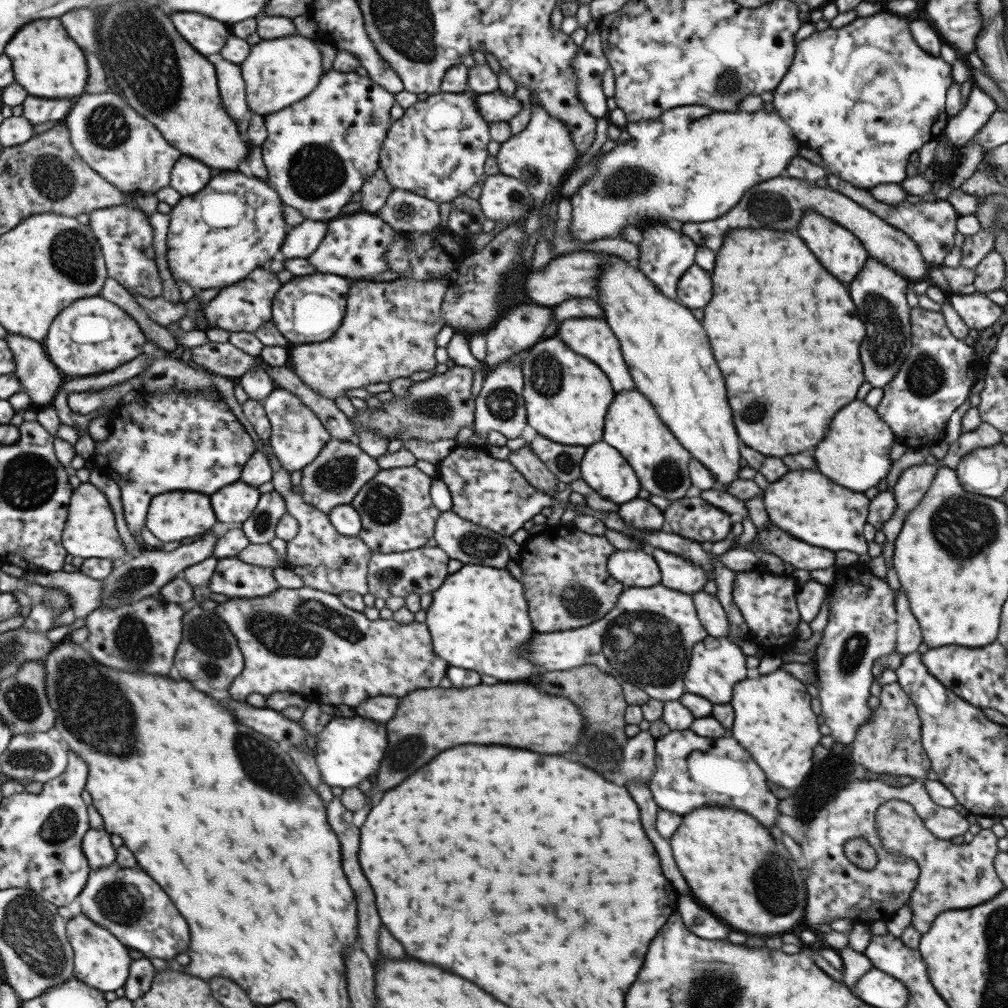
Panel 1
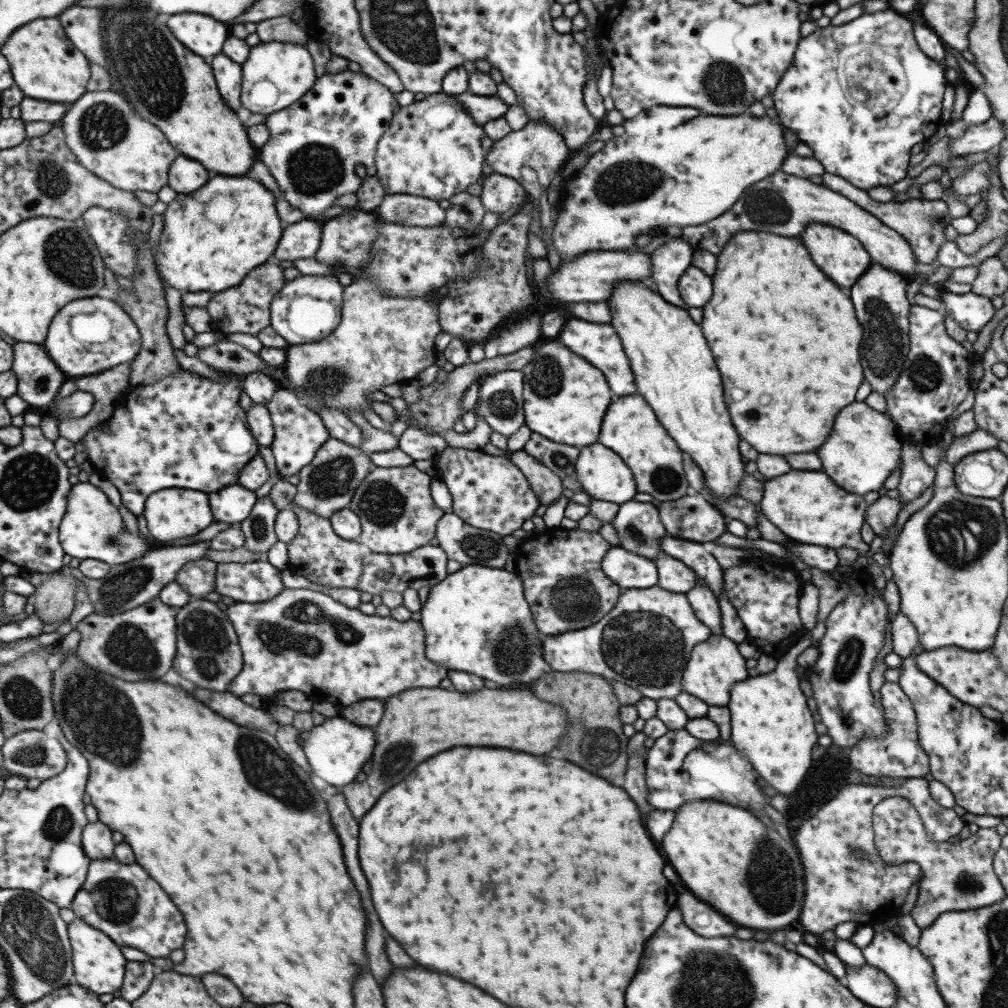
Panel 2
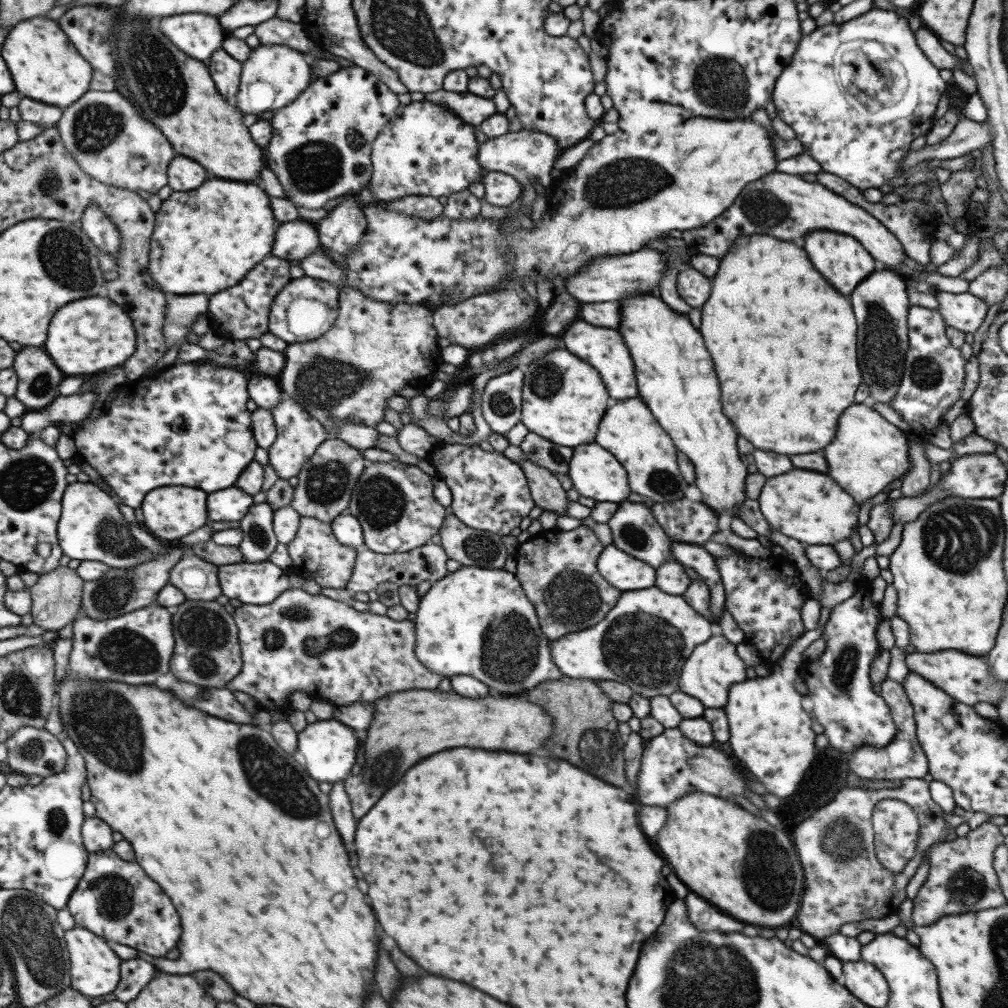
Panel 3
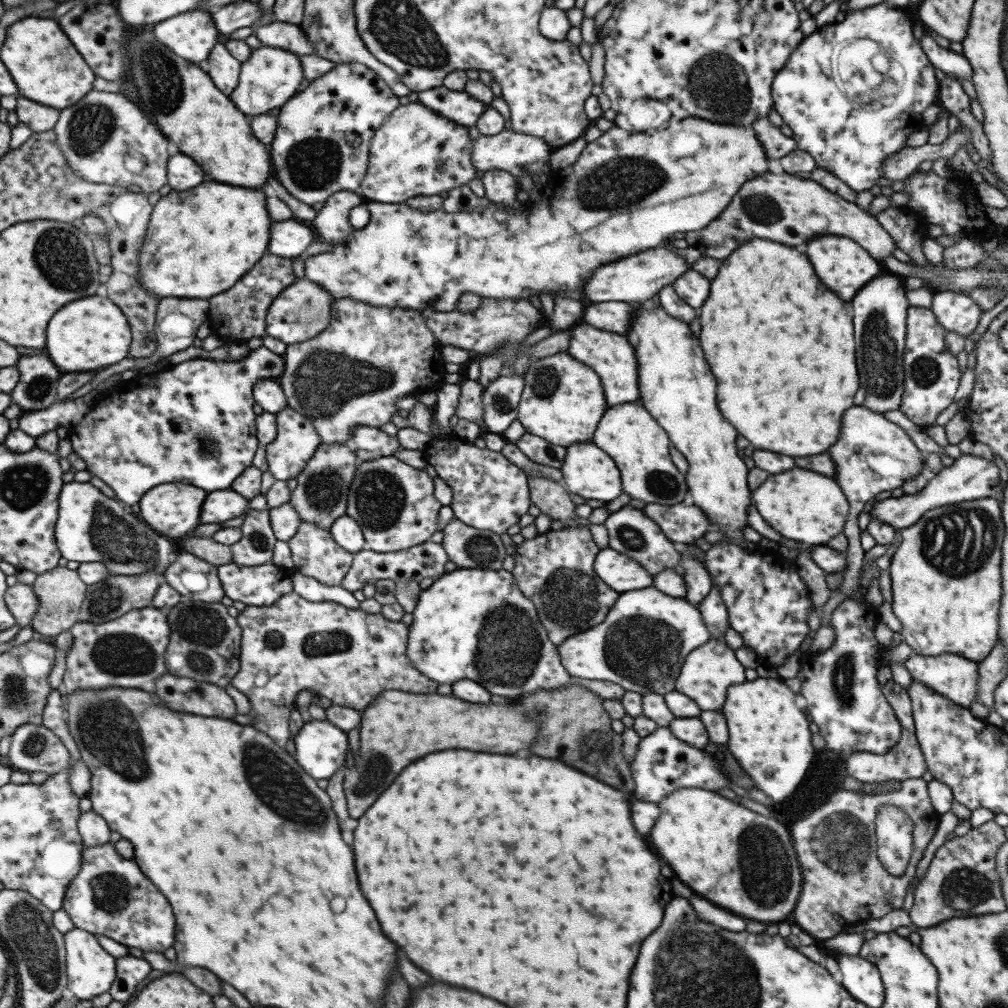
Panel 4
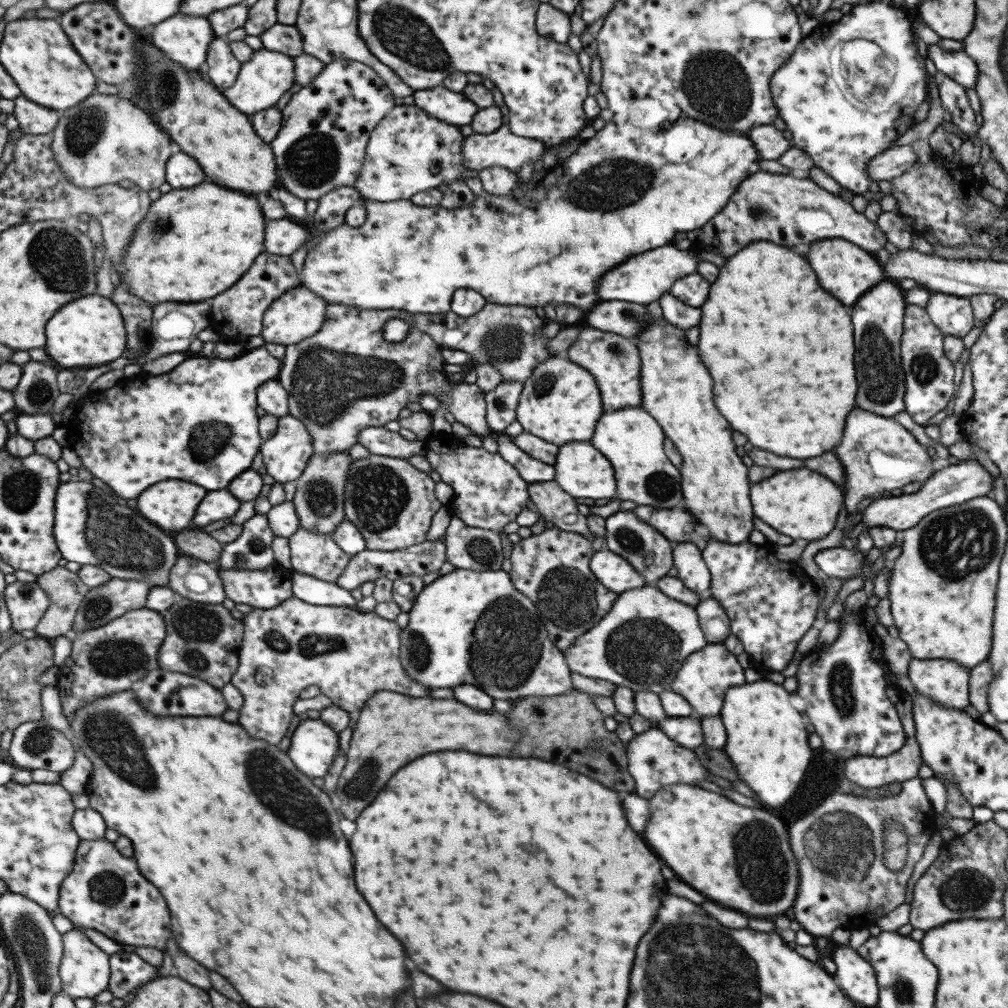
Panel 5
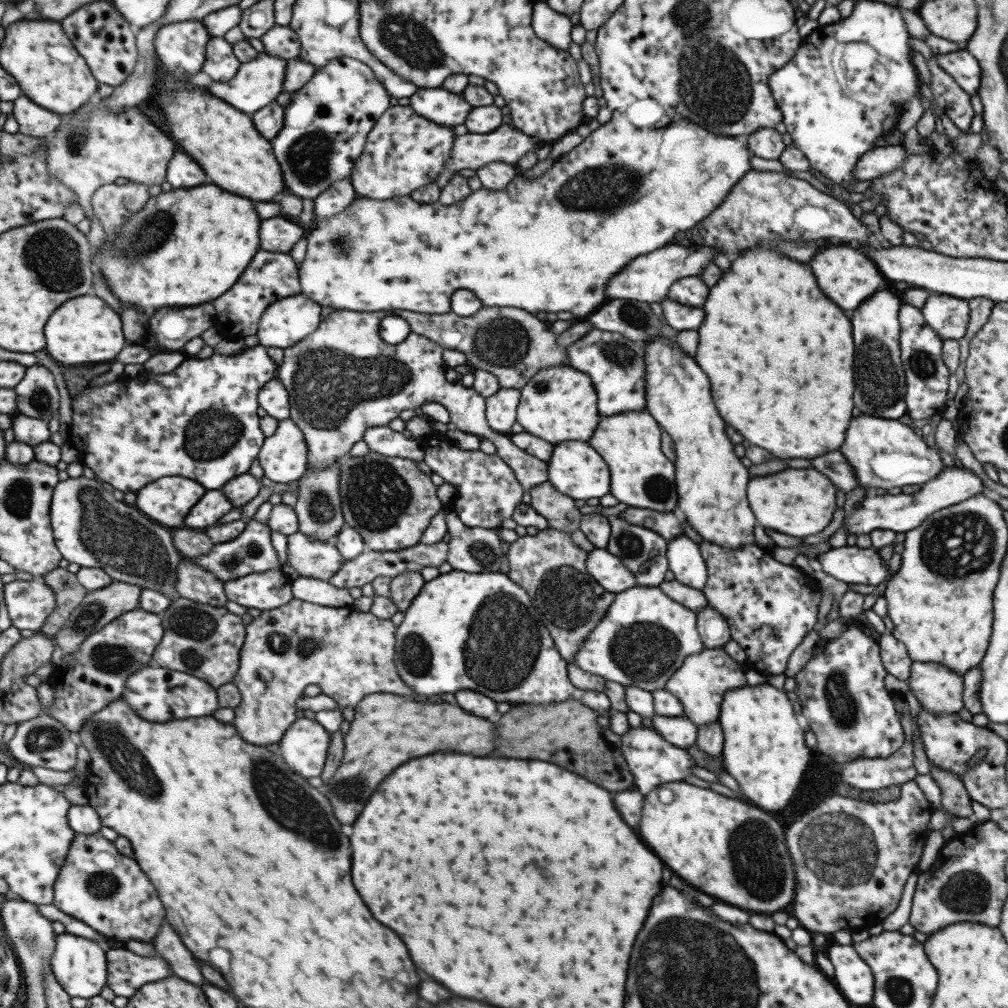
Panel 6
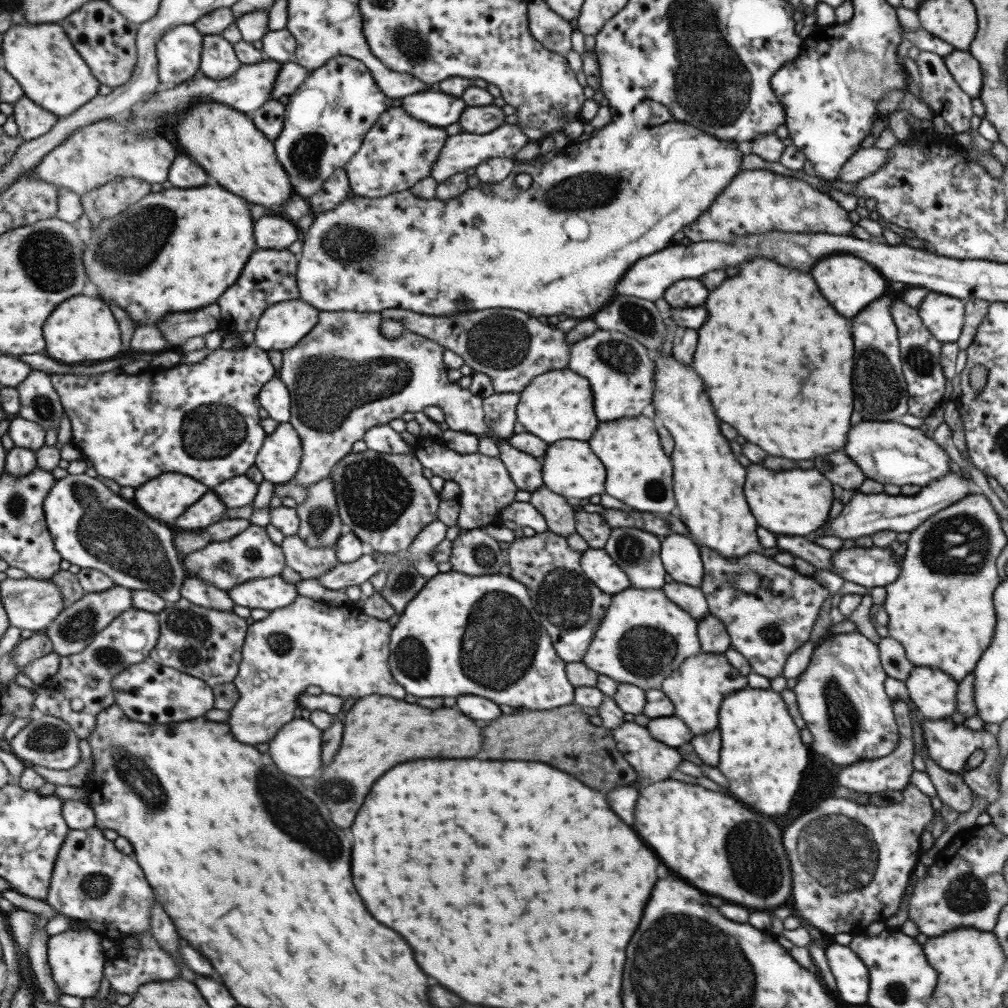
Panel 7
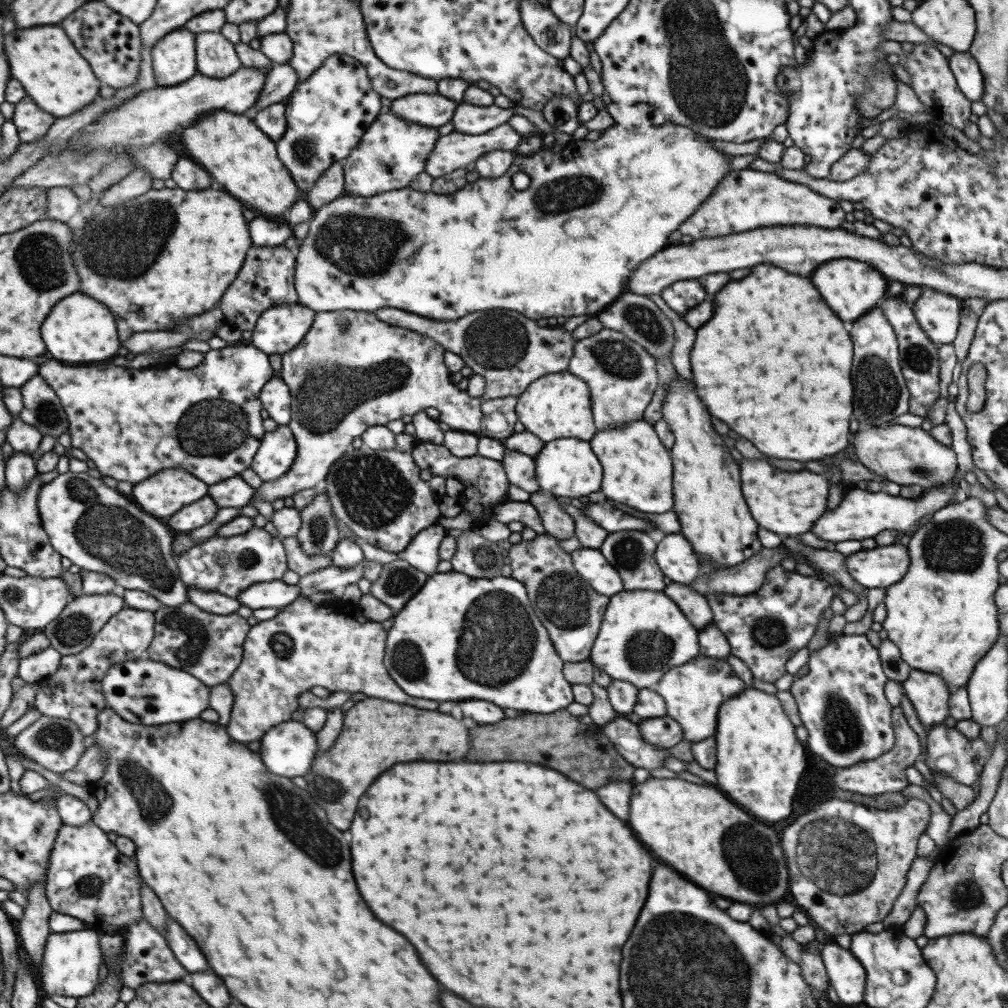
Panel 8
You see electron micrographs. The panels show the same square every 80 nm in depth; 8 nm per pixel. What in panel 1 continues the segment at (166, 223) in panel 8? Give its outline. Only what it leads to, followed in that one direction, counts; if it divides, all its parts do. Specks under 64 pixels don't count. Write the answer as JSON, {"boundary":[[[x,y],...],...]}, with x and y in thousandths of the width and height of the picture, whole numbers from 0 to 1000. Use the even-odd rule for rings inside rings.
{"boundary":[[[217,171],[213,173],[201,190],[180,194],[167,211],[169,214],[165,232],[165,261],[172,278],[181,278],[188,284],[216,286],[241,278],[243,272],[261,264],[269,258],[283,236],[283,220],[279,214],[279,200],[261,179],[245,177],[237,171]]]}

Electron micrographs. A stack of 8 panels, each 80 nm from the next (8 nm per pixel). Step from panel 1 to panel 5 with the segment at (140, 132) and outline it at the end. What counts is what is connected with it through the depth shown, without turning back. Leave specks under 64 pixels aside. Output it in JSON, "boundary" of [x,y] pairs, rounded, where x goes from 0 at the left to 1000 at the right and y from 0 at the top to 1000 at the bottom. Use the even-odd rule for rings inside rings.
{"boundary":[[[94,91],[59,113],[51,132],[50,149],[68,183],[85,188],[128,179],[147,189],[164,182],[164,161],[168,157],[164,139],[168,145],[168,137],[129,100]]]}

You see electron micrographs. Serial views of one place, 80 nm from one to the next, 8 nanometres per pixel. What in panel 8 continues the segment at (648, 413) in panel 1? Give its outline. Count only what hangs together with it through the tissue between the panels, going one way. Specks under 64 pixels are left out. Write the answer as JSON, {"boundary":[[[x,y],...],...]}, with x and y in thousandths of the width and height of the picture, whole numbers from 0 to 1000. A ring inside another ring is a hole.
{"boundary":[[[636,415],[608,427],[594,427],[584,440],[598,462],[595,484],[602,494],[644,510],[666,506],[667,458],[647,421]]]}

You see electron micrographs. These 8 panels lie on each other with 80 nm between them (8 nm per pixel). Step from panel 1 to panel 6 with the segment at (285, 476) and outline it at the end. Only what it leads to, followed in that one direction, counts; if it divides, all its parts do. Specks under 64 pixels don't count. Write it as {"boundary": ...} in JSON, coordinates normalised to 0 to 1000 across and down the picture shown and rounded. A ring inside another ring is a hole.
{"boundary":[[[297,527],[284,533],[284,541],[284,559],[300,572],[324,576],[342,557],[330,537],[309,536]]]}

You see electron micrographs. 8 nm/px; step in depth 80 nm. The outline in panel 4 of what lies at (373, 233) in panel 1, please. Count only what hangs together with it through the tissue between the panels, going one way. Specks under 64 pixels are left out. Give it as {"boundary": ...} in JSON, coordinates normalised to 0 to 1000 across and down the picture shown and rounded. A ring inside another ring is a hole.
{"boundary":[[[336,189],[336,192],[332,191],[324,196],[311,217],[313,236],[326,243],[338,241],[343,234],[345,237],[347,230],[351,228],[344,219],[346,208],[360,199],[360,196],[350,189]]]}

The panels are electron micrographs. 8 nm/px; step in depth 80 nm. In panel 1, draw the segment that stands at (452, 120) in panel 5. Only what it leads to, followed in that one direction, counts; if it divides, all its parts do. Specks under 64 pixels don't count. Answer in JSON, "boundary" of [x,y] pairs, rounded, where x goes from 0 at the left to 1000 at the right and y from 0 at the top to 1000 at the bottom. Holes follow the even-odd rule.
{"boundary":[[[494,87],[490,90],[470,92],[473,111],[481,122],[504,121],[517,109],[518,101],[511,94],[499,93]]]}

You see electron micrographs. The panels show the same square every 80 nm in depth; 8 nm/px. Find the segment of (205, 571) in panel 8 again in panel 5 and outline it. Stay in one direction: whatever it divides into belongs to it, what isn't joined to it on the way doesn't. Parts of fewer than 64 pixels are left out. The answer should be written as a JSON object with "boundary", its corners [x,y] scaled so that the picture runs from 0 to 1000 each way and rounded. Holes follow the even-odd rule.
{"boundary":[[[253,509],[240,519],[237,532],[220,545],[215,556],[209,558],[215,564],[249,565],[272,562],[269,539],[272,530],[263,511]]]}

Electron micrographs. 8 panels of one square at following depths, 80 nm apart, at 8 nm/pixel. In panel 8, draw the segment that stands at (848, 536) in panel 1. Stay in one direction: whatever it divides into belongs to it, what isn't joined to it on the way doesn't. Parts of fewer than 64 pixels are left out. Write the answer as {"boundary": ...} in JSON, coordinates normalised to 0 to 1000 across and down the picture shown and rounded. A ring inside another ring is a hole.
{"boundary":[[[735,456],[735,488],[747,516],[769,530],[789,532],[801,528],[807,518],[818,508],[822,480],[807,468],[775,468],[757,456]]]}

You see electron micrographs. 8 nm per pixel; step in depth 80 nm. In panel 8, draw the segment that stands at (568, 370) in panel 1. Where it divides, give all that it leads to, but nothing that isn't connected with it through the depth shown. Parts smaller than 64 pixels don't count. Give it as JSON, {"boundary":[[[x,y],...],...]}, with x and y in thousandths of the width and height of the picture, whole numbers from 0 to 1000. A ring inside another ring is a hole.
{"boundary":[[[564,369],[542,371],[531,376],[513,394],[510,410],[521,428],[540,439],[551,436],[584,437],[590,431],[582,383]]]}

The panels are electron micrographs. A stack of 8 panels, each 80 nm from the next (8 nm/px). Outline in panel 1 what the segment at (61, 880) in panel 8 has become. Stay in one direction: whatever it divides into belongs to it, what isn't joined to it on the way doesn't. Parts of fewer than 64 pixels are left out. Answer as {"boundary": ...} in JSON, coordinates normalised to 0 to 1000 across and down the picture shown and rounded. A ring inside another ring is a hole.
{"boundary":[[[112,855],[106,860],[90,862],[75,893],[88,913],[108,923],[122,938],[136,942],[141,948],[168,952],[186,942],[188,923],[184,913],[172,901],[164,885],[138,860],[119,861]]]}

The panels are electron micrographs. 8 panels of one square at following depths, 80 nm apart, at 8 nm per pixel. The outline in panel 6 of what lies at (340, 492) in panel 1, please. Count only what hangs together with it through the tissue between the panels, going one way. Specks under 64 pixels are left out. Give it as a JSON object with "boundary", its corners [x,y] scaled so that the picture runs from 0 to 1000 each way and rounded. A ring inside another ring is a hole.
{"boundary":[[[337,457],[329,458],[315,467],[305,467],[294,477],[294,499],[290,502],[296,516],[296,527],[309,536],[324,537],[341,521],[336,492]]]}

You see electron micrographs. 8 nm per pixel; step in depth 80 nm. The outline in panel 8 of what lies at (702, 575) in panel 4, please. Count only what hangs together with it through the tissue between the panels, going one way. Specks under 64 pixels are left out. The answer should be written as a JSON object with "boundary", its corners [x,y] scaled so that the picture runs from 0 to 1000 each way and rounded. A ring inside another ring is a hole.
{"boundary":[[[674,529],[660,531],[652,539],[650,556],[658,571],[679,580],[695,568],[686,542]]]}

